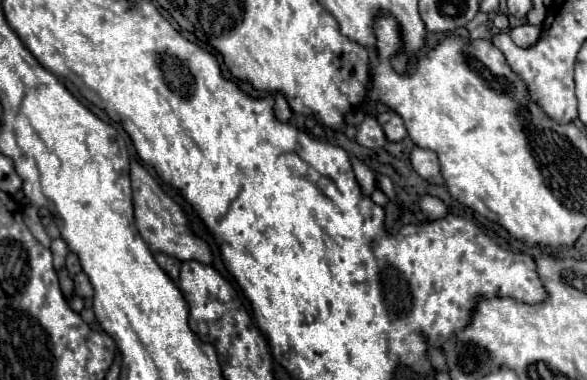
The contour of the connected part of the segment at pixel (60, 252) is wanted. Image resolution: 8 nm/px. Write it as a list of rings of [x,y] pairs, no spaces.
[[[61,237],[52,240],[50,250],[53,255],[53,265],[54,268],[58,271],[64,266],[64,262],[67,254],[69,253],[67,244]]]

